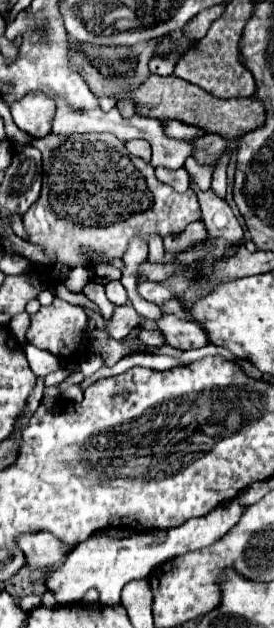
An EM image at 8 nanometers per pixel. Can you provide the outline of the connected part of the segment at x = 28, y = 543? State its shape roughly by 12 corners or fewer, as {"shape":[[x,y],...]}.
{"shape":[[27,531],[17,543],[27,563],[39,569],[57,565],[77,547],[47,531]]}

